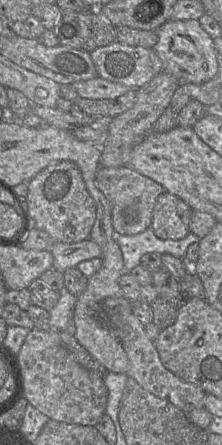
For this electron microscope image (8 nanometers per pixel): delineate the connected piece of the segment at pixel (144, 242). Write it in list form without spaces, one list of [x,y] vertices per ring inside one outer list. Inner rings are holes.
[[[150,227],[136,235],[121,235],[114,231],[114,240],[121,249],[125,272],[131,272],[140,265],[141,257],[147,253],[170,254],[183,258],[188,247],[198,243],[200,238],[190,232],[181,240],[161,240]]]

